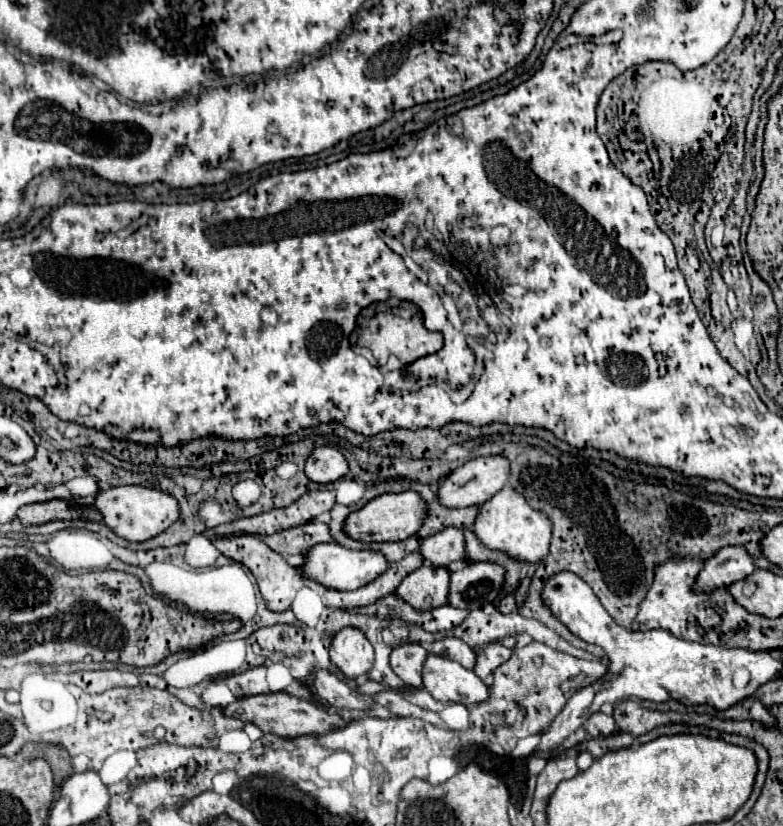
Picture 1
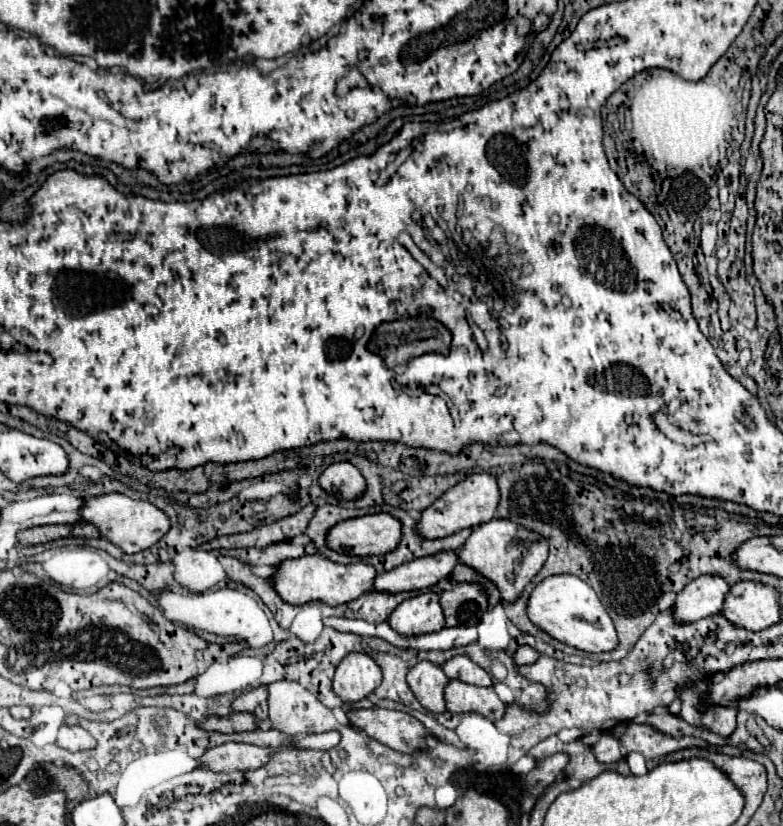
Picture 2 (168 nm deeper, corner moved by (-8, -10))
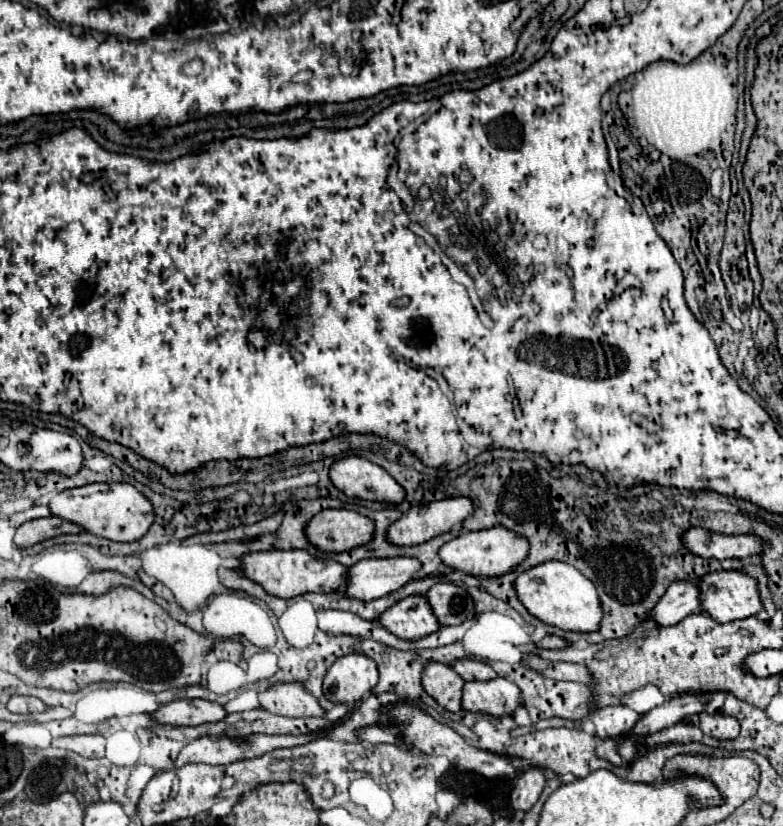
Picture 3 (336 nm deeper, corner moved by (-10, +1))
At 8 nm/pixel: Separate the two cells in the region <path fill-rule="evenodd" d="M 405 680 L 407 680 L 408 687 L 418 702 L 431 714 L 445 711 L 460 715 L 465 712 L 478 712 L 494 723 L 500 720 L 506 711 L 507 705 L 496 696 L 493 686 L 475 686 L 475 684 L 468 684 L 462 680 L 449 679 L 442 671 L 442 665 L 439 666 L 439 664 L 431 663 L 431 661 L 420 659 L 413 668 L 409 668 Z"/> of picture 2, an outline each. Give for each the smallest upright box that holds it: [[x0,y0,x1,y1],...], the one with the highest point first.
[[405,660,449,714],[444,679,507,723]]

